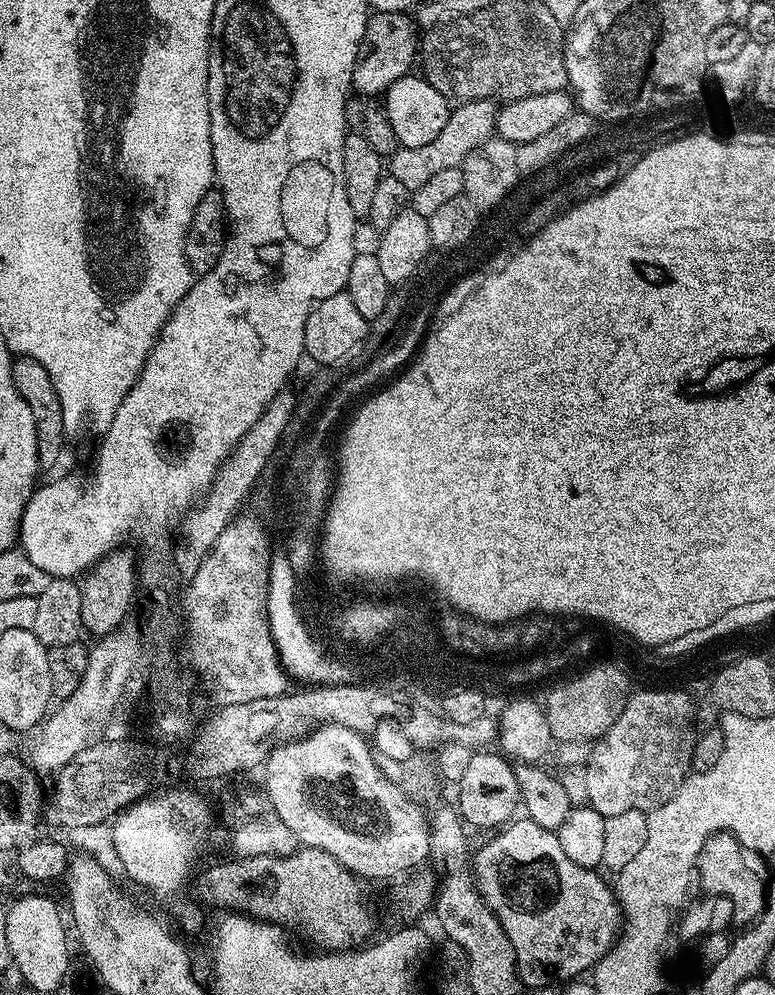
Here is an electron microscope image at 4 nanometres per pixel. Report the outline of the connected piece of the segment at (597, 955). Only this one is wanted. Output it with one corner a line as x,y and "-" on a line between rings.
527,818
521,820
513,819
507,826
501,827
493,840
488,840
480,848
480,853
476,856
476,868
474,867
474,879
476,887
480,889
480,897
487,902
490,910
498,918
498,922
502,922
502,930
506,930
506,938
510,938
510,942
514,946
514,954
516,955
517,965
524,964
541,964
544,968
556,968
556,972
563,978
576,978
581,974
587,973
595,968
596,963
605,956
614,943
614,937
618,932
618,921
621,919
620,905
614,895
613,889
599,876
599,871
591,868
583,868
577,863
572,862
566,856
556,832
546,830
542,826
538,826
538,822

